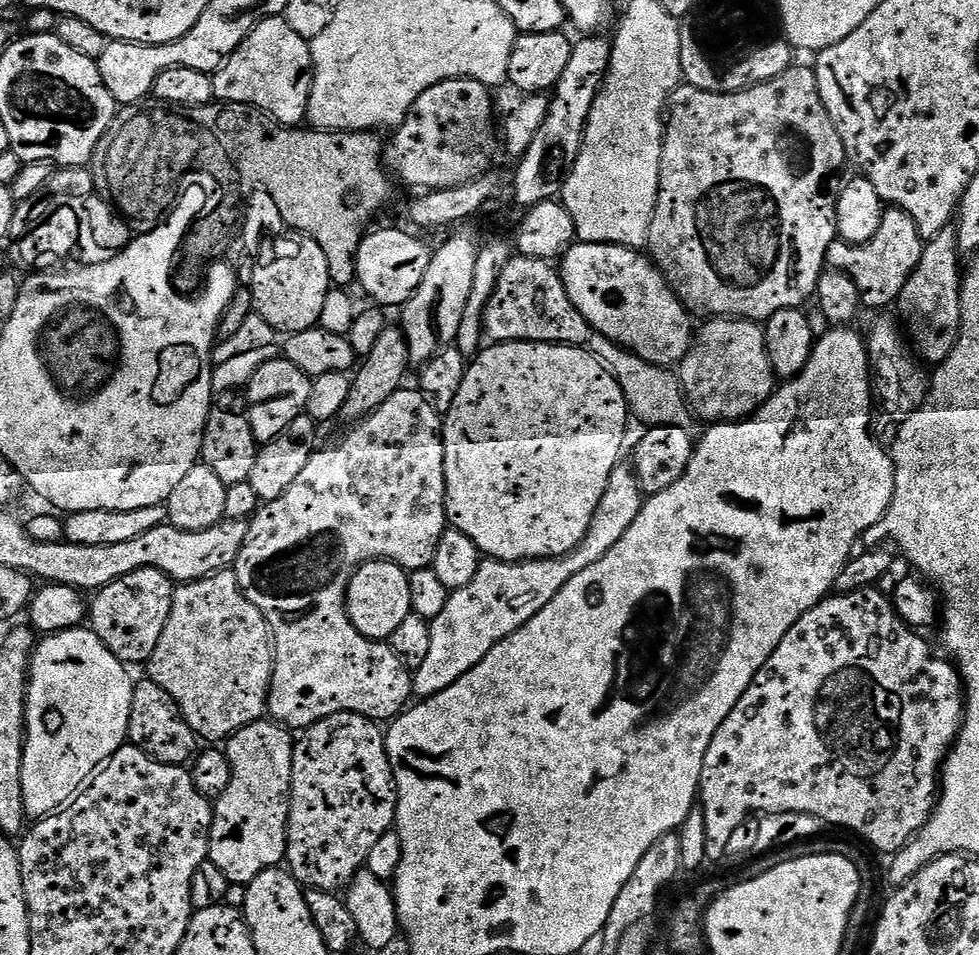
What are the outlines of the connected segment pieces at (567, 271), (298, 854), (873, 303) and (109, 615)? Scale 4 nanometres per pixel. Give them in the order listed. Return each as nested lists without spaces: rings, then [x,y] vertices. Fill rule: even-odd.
[[[576,242],[563,253],[559,261],[558,275],[564,283],[564,290],[572,305],[586,318],[593,333],[613,340],[621,348],[629,349],[644,360],[655,361],[672,344],[676,327],[686,317],[686,309],[676,293],[672,291],[667,279],[655,267],[643,251],[622,244],[598,244],[595,242]]]
[[[339,712],[333,716],[323,716],[318,722],[314,722],[310,727],[303,729],[299,733],[300,741],[296,744],[296,749],[292,752],[292,778],[295,782],[294,790],[290,792],[290,809],[288,812],[288,823],[286,830],[287,846],[286,846],[286,862],[292,876],[295,877],[298,884],[317,888],[320,891],[333,891],[341,882],[347,881],[353,873],[359,871],[365,862],[366,856],[361,849],[357,847],[360,836],[369,832],[376,832],[380,835],[387,833],[395,823],[395,797],[394,797],[394,781],[392,779],[392,768],[388,764],[388,751],[384,749],[385,733],[375,728],[377,725],[373,723],[369,717],[360,716],[356,712]]]
[[[892,206],[880,219],[880,229],[872,240],[867,240],[865,244],[854,245],[833,243],[826,260],[829,265],[848,273],[848,277],[858,286],[860,299],[867,307],[869,304],[872,308],[880,308],[876,310],[884,310],[891,300],[892,303],[899,301],[900,291],[919,261],[922,247],[920,235],[922,235],[921,229],[912,216]]]
[[[135,568],[133,572],[105,584],[93,595],[96,597],[92,600],[92,606],[90,602],[91,631],[112,652],[125,654],[143,638],[144,632],[151,630],[156,619],[156,623],[161,619],[162,613],[169,607],[173,591],[169,576],[162,570]]]

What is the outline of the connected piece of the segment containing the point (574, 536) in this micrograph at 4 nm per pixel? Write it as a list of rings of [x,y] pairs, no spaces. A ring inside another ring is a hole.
[[[496,342],[476,361],[464,369],[464,376],[458,392],[453,398],[453,405],[442,416],[442,439],[444,442],[444,510],[448,514],[451,527],[457,528],[485,557],[493,560],[546,560],[564,556],[572,547],[579,545],[588,534],[592,516],[604,489],[612,479],[612,469],[617,467],[616,452],[608,445],[608,440],[616,436],[614,429],[608,425],[607,416],[620,416],[626,412],[624,391],[615,376],[604,367],[597,356],[592,355],[584,346],[570,344],[529,344],[516,342],[509,346]]]

